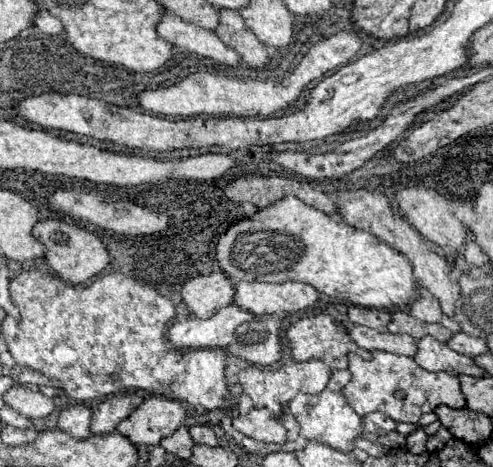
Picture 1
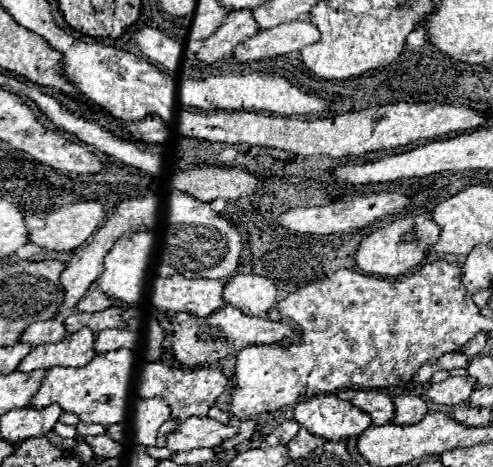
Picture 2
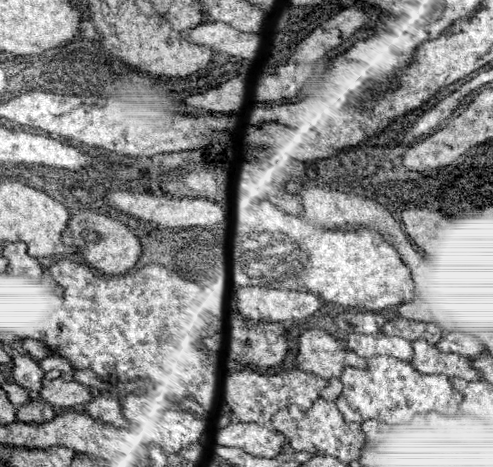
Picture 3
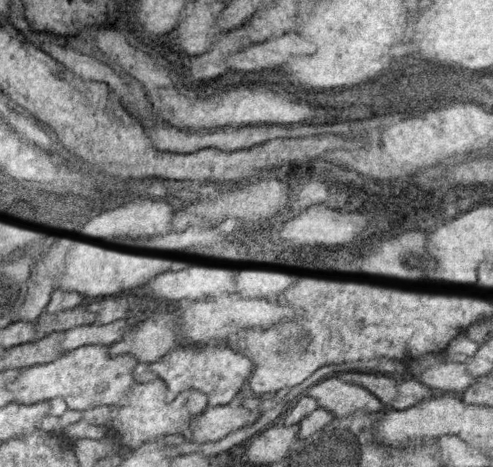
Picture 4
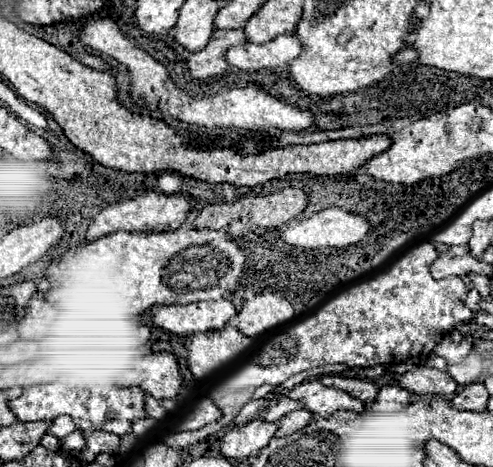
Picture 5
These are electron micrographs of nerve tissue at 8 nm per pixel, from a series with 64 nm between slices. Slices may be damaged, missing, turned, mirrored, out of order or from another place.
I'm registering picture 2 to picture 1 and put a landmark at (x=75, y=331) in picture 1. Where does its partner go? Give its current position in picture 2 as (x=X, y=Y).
(x=405, y=323)

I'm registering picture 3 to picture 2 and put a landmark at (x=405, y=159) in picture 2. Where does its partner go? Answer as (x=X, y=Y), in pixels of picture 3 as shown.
(x=86, y=153)

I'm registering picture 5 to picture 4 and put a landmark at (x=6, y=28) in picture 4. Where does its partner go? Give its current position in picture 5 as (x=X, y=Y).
(x=14, y=20)

